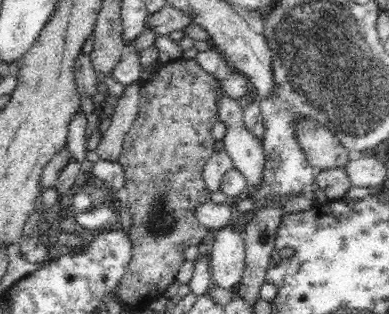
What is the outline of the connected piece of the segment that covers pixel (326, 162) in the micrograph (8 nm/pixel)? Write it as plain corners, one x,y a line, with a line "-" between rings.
303,118
297,122
297,139
311,167
321,171
345,168
349,150
327,127
316,124
310,118

